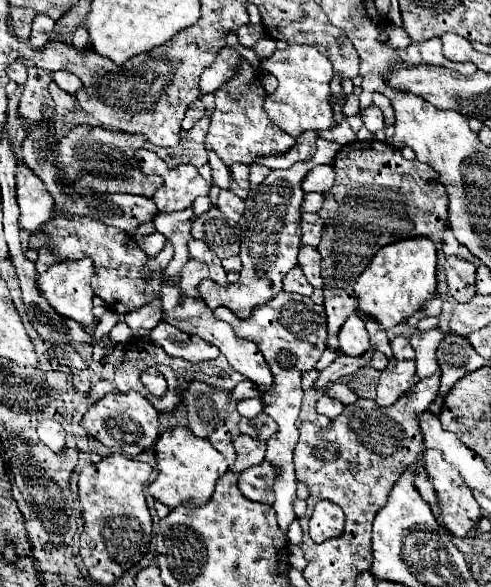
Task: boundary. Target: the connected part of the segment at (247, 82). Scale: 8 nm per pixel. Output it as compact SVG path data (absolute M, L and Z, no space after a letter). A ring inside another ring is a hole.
M238 59L236 73L214 93L216 107L210 115L210 129L206 135L206 149L214 149L218 157L230 167L234 163L254 163L258 155L274 155L288 151L296 139L280 127L276 127L266 115L264 115L264 87L262 87L262 75L258 69L250 65L248 59ZM232 97L236 97L236 103L232 103Z

